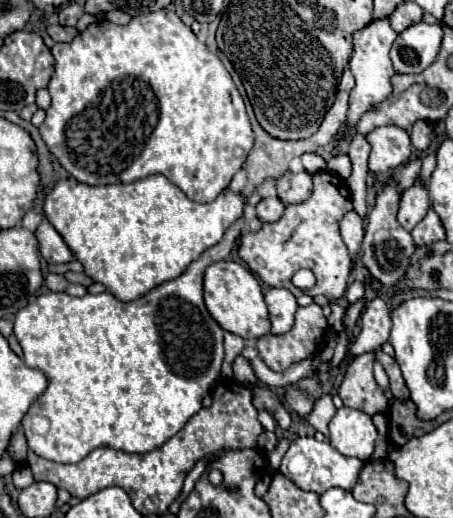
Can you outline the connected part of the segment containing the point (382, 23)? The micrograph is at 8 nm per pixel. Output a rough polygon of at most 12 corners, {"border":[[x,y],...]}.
{"border":[[389,17],[353,33],[349,111],[335,141],[391,95]]}

